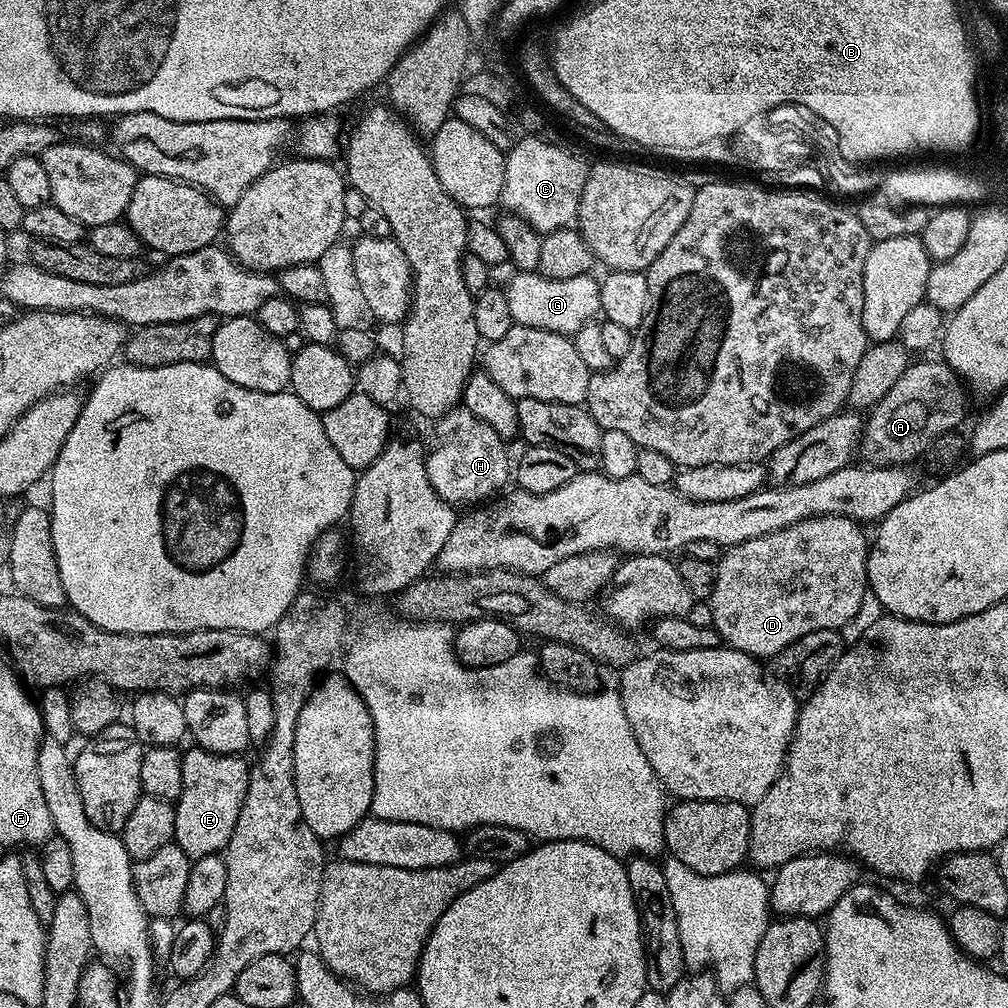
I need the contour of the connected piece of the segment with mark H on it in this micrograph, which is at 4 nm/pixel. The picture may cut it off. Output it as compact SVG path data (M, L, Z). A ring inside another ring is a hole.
M465 408L441 416L435 423L434 444L427 453L425 468L435 492L453 506L472 506L501 493L512 476L508 444L496 430Z

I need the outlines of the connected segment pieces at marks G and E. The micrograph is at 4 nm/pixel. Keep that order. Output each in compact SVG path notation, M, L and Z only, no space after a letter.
M517 271L515 275L516 277L506 284L510 314L515 323L534 326L538 330L575 334L582 326L597 319L600 312L600 280L595 275L557 280L541 276L539 271Z
M195 746L181 755L182 762L182 794L174 802L176 810L176 835L174 843L189 858L198 856L215 856L223 853L230 842L230 834L234 834L234 826L238 822L238 810L242 810L242 802L248 785L249 761L244 761L243 755L223 756L208 752Z

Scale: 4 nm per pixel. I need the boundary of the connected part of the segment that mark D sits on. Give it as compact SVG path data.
M811 516L802 522L794 522L794 526L786 526L782 530L774 530L770 534L764 534L762 538L750 538L741 544L733 544L721 555L716 564L716 582L712 591L712 627L716 629L729 648L737 648L746 654L757 658L776 658L780 652L786 650L791 643L798 642L800 638L818 630L843 629L844 625L858 614L858 606L862 606L862 598L869 595L868 586L868 549L869 537L864 537L864 532L857 521L848 516Z

